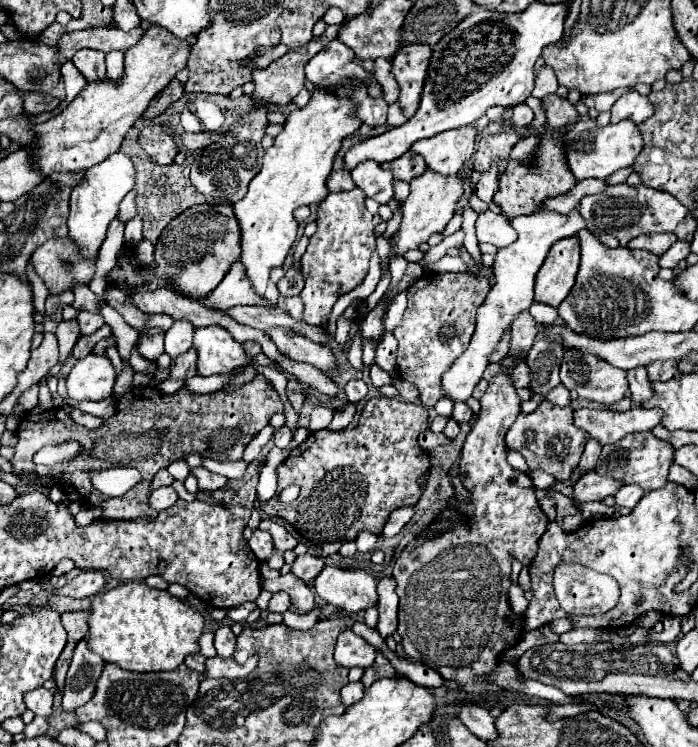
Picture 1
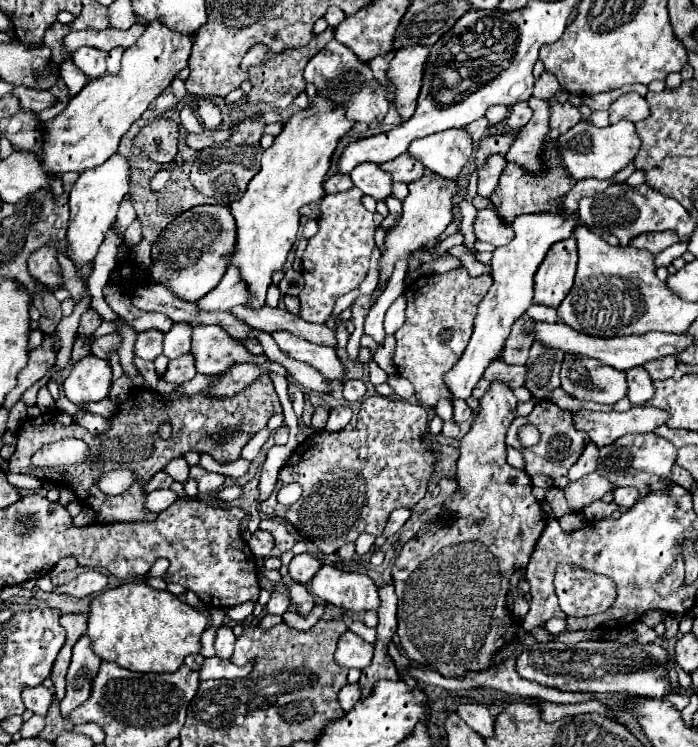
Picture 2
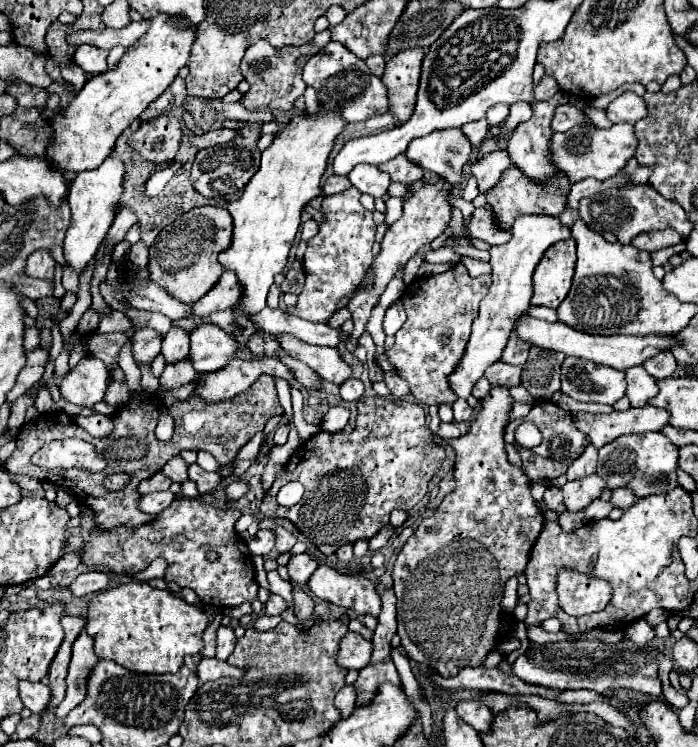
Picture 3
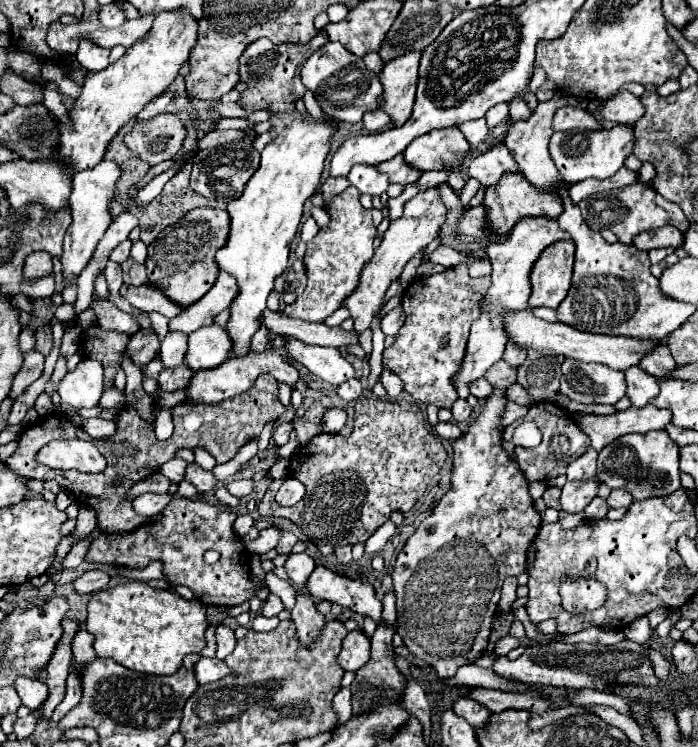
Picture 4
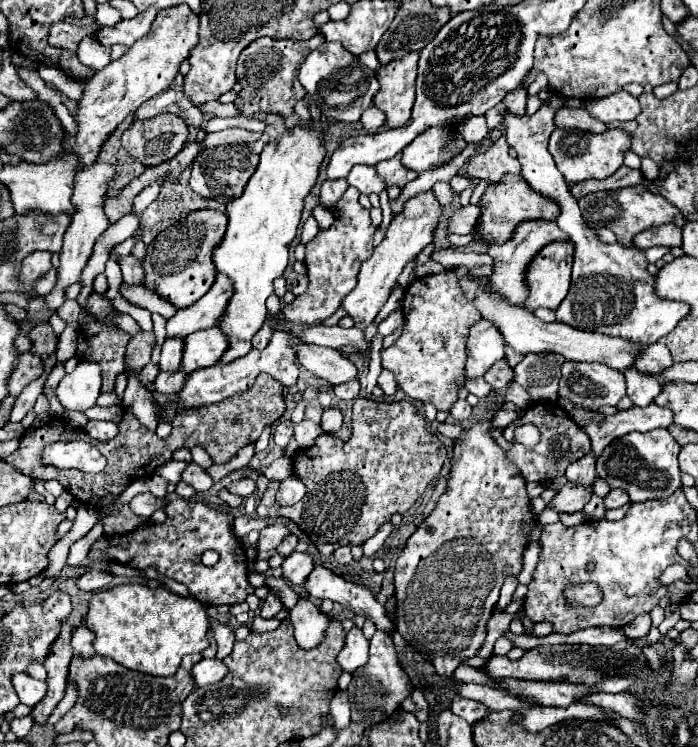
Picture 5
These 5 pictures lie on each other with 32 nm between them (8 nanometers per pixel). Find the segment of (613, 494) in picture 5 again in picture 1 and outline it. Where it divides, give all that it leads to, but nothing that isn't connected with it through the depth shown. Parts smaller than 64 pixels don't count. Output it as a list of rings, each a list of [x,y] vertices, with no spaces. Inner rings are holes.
[[[630,484],[630,486],[624,486],[618,490],[618,494],[614,496],[616,500],[616,506],[626,506],[626,508],[634,508],[638,504],[638,500],[644,496],[644,490],[636,484]]]

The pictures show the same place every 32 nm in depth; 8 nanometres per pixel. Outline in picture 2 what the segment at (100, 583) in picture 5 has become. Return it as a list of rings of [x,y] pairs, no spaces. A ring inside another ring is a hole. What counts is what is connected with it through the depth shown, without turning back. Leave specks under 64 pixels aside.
[[[86,570],[82,574],[78,574],[70,584],[58,586],[56,592],[58,594],[70,594],[74,598],[84,598],[90,594],[98,594],[106,588],[108,578],[104,574],[100,574],[98,570]]]

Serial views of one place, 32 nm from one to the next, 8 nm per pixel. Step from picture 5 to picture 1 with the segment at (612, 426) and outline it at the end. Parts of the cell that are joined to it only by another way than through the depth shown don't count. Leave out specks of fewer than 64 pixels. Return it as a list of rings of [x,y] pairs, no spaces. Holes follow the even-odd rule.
[[[580,408],[574,412],[574,424],[588,432],[588,436],[596,438],[602,446],[604,444],[616,444],[626,434],[632,432],[650,432],[654,426],[658,426],[662,420],[662,414],[656,408],[636,408],[628,412],[612,412],[612,410],[592,410],[592,408]]]

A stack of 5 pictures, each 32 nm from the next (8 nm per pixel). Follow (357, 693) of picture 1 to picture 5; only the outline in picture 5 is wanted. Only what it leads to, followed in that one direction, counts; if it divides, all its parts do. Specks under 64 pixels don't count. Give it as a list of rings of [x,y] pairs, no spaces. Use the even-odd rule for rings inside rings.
[[[338,690],[330,702],[330,714],[334,718],[334,728],[342,730],[350,724],[350,704],[348,704],[348,692]]]

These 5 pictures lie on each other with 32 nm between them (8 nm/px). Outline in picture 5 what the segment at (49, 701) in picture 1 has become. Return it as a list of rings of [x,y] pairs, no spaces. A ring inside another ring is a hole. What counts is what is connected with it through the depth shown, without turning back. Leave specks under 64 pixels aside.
[[[22,672],[14,676],[12,684],[14,684],[14,688],[16,688],[16,694],[18,694],[20,702],[26,704],[28,708],[34,708],[34,706],[42,700],[42,696],[44,696],[44,692],[46,692],[46,682],[34,680],[32,676],[22,674]]]

